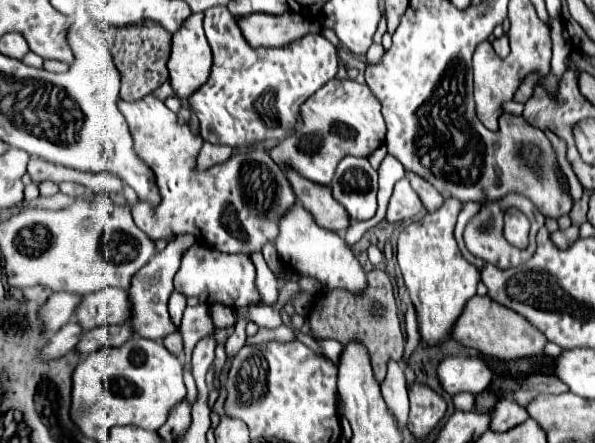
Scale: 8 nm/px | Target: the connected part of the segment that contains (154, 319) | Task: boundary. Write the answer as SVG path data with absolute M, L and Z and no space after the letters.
M180 234L174 236L168 246L156 254L146 266L142 266L142 270L138 270L138 274L134 274L134 278L130 280L130 290L128 290L128 298L130 298L130 326L134 330L134 334L142 336L142 338L150 338L150 340L162 340L164 336L176 332L170 316L168 316L168 298L172 294L172 278L180 266L182 254L186 252L186 248L190 248L192 244L196 244L196 238L192 234Z

